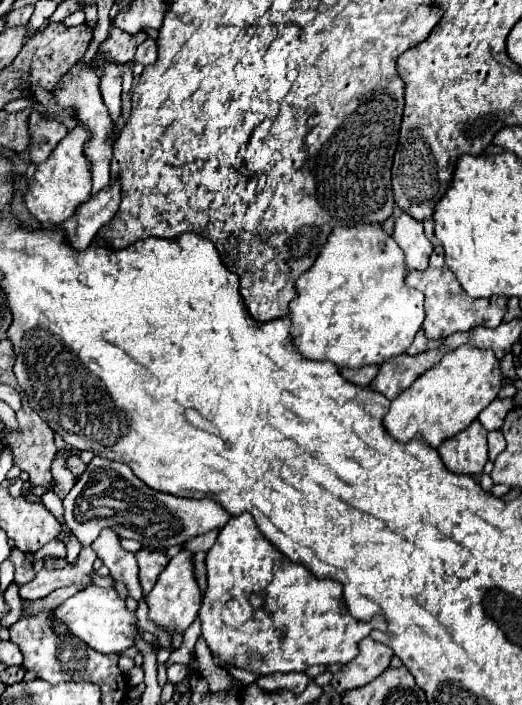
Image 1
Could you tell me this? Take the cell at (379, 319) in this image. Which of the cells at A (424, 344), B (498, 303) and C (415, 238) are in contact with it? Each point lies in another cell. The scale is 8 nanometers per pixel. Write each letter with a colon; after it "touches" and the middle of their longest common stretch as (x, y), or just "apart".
A: touches (412, 341)
B: touches (421, 293)
C: touches (402, 250)

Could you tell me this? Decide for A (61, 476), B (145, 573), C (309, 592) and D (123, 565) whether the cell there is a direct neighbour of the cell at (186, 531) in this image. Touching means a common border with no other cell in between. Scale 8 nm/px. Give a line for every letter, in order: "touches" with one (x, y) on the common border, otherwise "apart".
A: touches (69, 490)
B: touches (154, 549)
C: touches (226, 523)
D: touches (102, 529)

